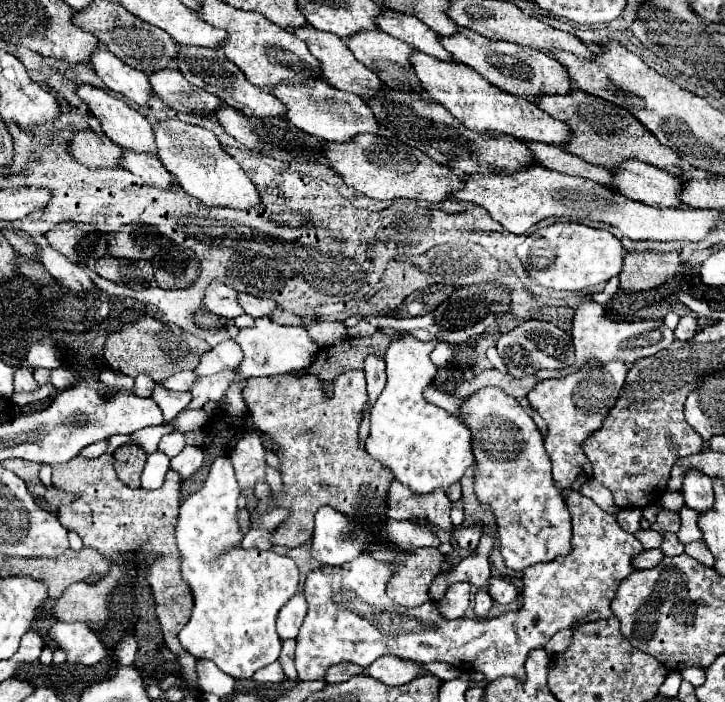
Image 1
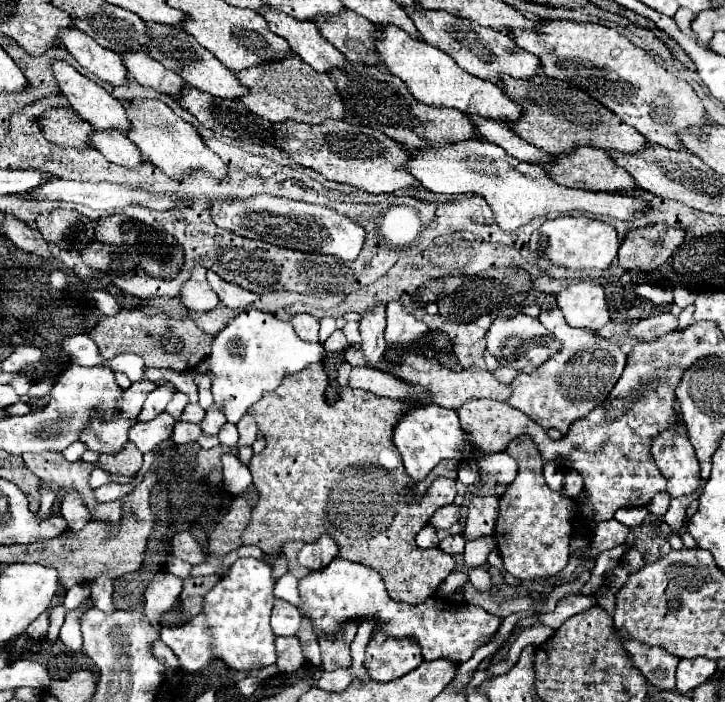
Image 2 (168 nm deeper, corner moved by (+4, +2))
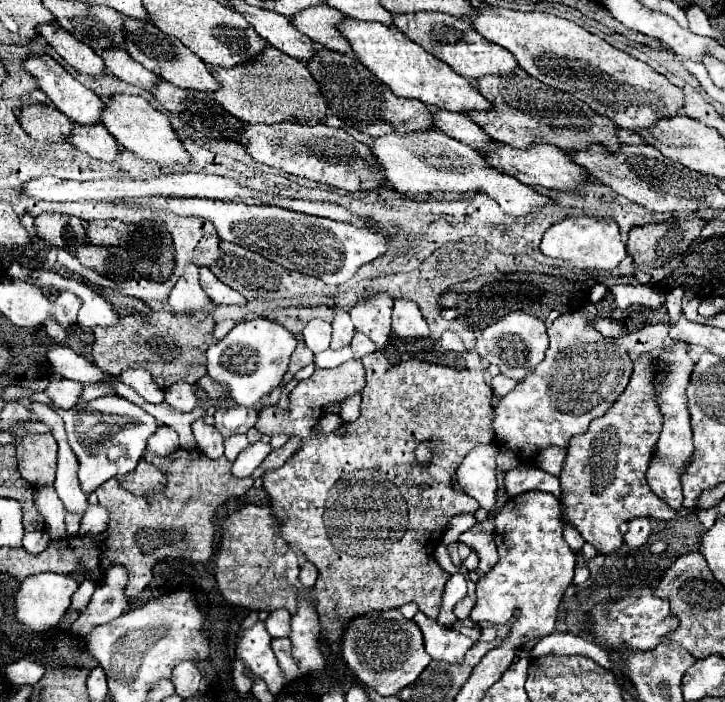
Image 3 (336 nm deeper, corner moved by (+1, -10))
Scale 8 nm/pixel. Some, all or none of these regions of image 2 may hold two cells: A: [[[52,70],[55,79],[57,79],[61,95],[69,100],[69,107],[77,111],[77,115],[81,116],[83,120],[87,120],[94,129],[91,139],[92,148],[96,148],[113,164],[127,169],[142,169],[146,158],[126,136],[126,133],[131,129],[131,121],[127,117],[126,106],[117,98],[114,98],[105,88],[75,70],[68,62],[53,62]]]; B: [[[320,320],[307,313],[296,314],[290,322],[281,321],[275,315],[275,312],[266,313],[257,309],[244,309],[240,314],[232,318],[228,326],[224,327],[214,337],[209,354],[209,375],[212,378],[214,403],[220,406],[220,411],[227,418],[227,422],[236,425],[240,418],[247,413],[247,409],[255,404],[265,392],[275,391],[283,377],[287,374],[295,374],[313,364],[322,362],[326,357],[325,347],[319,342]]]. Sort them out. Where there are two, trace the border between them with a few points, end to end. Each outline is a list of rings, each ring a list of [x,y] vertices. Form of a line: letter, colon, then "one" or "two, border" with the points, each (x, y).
A: two, border (94, 129), (106, 130), (111, 128), (125, 133)
B: two, border (290, 320), (292, 328), (304, 341), (317, 341)

